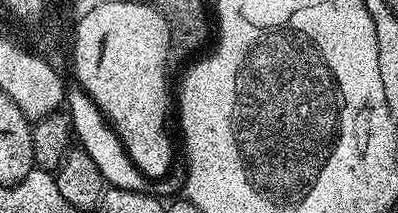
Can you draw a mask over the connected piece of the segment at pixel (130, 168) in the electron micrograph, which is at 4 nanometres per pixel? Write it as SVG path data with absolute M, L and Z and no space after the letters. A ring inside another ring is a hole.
M73 81L66 86L65 103L67 104L69 120L73 122L73 133L76 142L85 150L87 157L91 157L91 161L95 161L95 165L99 165L99 173L105 178L108 186L127 189L135 193L144 193L144 195L154 197L166 197L165 195L177 197L182 194L187 174L186 168L177 165L162 179L149 180L131 161L131 157L121 143L121 138L113 132L108 119L95 105L92 97L81 88L80 83Z

